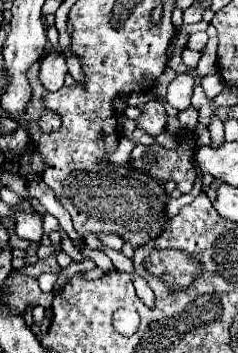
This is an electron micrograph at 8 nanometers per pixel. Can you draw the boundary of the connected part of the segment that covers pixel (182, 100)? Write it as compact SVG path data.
M177 75L165 95L165 103L169 103L177 111L185 111L191 107L193 97L193 77L189 75Z

